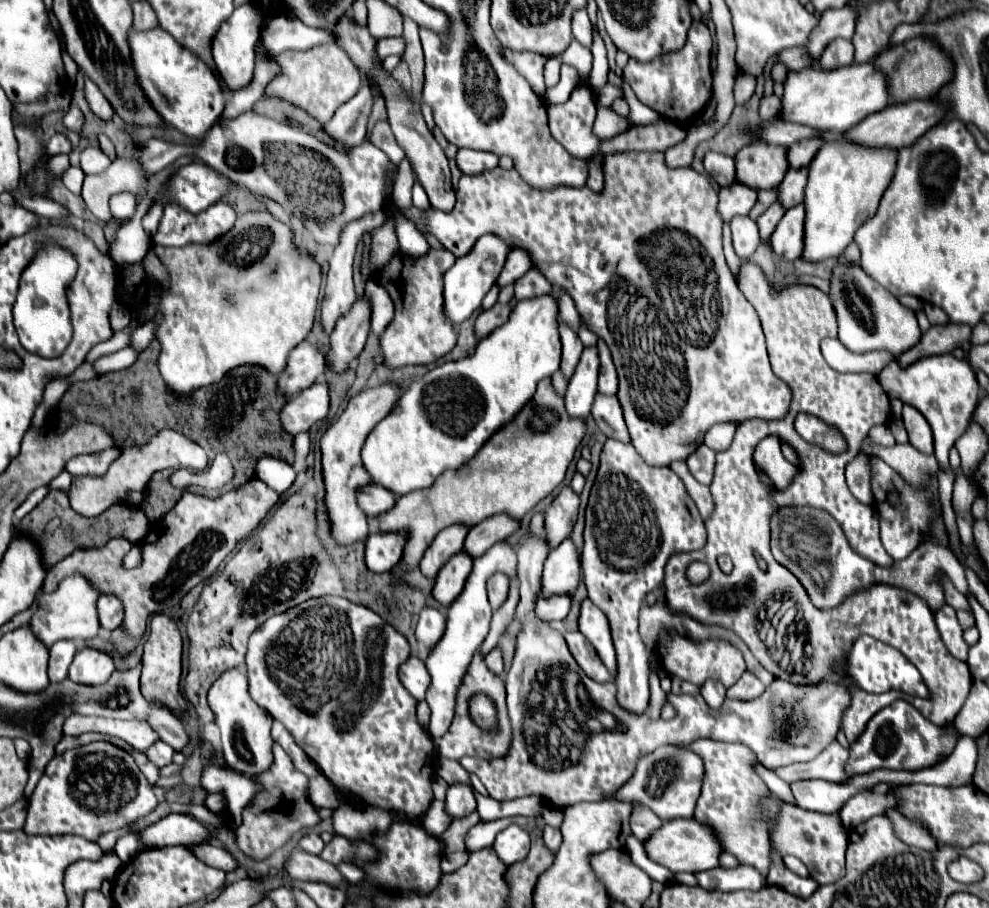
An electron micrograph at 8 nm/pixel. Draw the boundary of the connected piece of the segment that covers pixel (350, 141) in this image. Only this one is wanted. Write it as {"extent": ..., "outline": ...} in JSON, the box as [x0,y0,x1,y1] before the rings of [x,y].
{"extent":[324,82,374,148],"outline":[[[362,82],[358,94],[336,110],[334,118],[324,126],[324,130],[328,132],[328,136],[334,136],[336,140],[352,148],[362,144],[366,138],[366,126],[372,112],[372,104],[374,92],[370,84]]]}

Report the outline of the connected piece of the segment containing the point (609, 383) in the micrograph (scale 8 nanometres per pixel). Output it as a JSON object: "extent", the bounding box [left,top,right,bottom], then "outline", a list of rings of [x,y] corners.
{"extent":[598,340,618,394],"outline":[[[598,340],[600,352],[600,376],[598,376],[598,392],[602,394],[616,394],[618,392],[618,374],[610,356],[610,350],[604,340]]]}

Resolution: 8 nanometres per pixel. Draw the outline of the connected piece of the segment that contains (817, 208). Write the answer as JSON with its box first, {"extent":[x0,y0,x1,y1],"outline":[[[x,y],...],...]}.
{"extent":[804,138,896,260],"outline":[[[846,138],[826,142],[810,162],[806,186],[806,222],[804,222],[804,254],[806,260],[840,258],[852,242],[854,232],[874,216],[882,192],[888,188],[894,168],[896,150],[860,146]]]}

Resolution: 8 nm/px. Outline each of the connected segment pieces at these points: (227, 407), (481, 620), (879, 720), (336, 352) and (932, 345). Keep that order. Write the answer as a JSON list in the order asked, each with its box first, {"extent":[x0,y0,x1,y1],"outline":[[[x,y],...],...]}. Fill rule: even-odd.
[{"extent":[60,340,294,488],"outline":[[[158,340],[150,342],[150,346],[146,350],[142,350],[140,358],[136,360],[136,364],[132,364],[126,374],[132,376],[124,376],[124,370],[120,372],[108,372],[108,374],[100,374],[88,382],[76,382],[70,386],[70,390],[64,394],[64,398],[60,400],[60,430],[66,430],[66,426],[74,420],[86,420],[86,422],[96,422],[102,424],[110,430],[110,434],[116,440],[118,448],[128,448],[134,444],[144,444],[150,436],[154,436],[156,432],[160,432],[162,428],[176,428],[180,432],[184,432],[188,438],[198,438],[202,440],[200,444],[210,452],[210,456],[214,456],[216,452],[220,452],[226,446],[226,454],[232,460],[232,466],[236,468],[236,482],[232,488],[238,488],[242,484],[246,484],[252,476],[254,476],[254,462],[264,456],[264,454],[272,454],[276,458],[282,458],[286,462],[294,462],[294,438],[282,428],[280,424],[280,410],[286,404],[286,396],[282,396],[278,392],[278,384],[276,384],[276,376],[270,376],[270,372],[266,372],[266,368],[258,368],[258,366],[242,366],[242,368],[234,368],[230,370],[224,380],[212,384],[210,388],[198,388],[190,394],[176,394],[170,392],[158,372],[158,352],[160,352],[160,344]],[[210,426],[214,428],[214,438],[210,440]]]},{"extent":[426,542,518,740],"outline":[[[506,542],[494,544],[484,556],[474,560],[474,570],[472,570],[470,578],[466,580],[466,586],[464,586],[462,594],[448,608],[446,632],[444,632],[442,640],[438,640],[438,644],[434,644],[434,648],[430,648],[428,658],[426,658],[426,668],[432,676],[432,686],[426,692],[426,702],[430,704],[430,710],[432,710],[432,720],[430,720],[428,732],[434,740],[438,740],[440,736],[444,736],[448,732],[448,728],[452,724],[452,718],[454,718],[458,684],[462,684],[462,676],[466,674],[466,668],[470,666],[470,660],[472,660],[474,652],[480,648],[480,644],[484,642],[484,638],[488,634],[492,608],[490,608],[488,596],[486,596],[486,580],[494,572],[504,572],[508,576],[514,576],[516,574],[516,564],[518,564],[516,552]]]},{"extent":[846,700,958,774],"outline":[[[896,700],[894,704],[878,712],[866,726],[864,734],[852,744],[850,764],[846,768],[850,768],[850,774],[864,774],[876,768],[922,770],[950,756],[956,742],[958,736],[934,726],[930,720],[926,720],[918,710],[914,710],[904,700]]]},{"extent":[328,296,372,372],"outline":[[[366,296],[358,298],[350,312],[346,312],[334,326],[330,334],[332,348],[328,352],[328,368],[334,372],[344,372],[348,362],[358,356],[366,344],[370,332],[372,306]]]},{"extent":[896,324,972,368],"outline":[[[948,324],[948,326],[932,326],[918,342],[918,346],[910,348],[902,356],[896,358],[900,368],[914,364],[920,358],[934,356],[934,354],[948,354],[960,342],[968,342],[972,328],[966,324]]]}]

